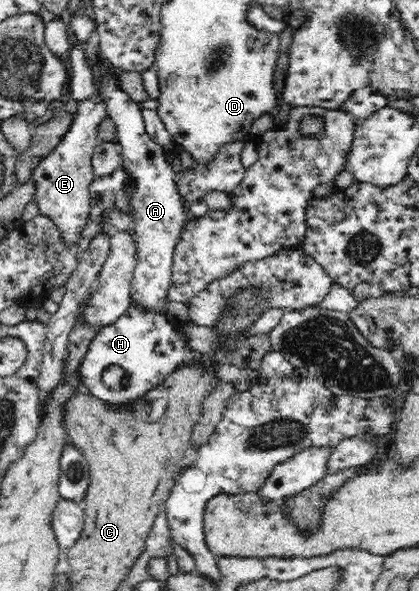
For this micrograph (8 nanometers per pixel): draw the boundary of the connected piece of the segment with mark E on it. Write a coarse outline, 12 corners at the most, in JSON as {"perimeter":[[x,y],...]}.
{"perimeter":[[96,95],[33,167],[32,200],[70,253],[90,210]]}

